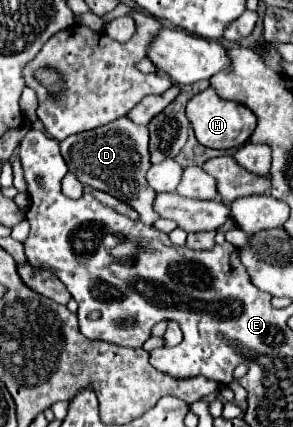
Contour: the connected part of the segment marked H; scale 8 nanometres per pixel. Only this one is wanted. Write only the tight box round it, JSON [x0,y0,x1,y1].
[187,88,257,150]

